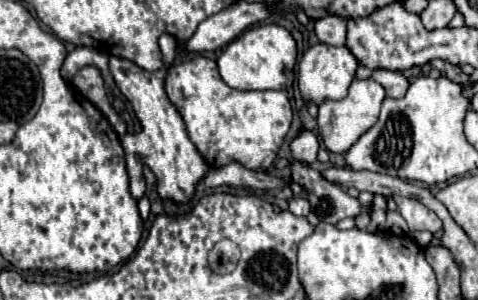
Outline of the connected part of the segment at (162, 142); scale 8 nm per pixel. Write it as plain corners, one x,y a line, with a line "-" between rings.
163,34
159,38
159,48
163,52
165,66
157,72
147,72
133,62
117,56
109,56
109,70
113,80
117,82
119,90
127,96
127,100
133,104
133,110
137,118
141,120
143,130
139,134
125,134
121,138
123,150
125,150
126,167
130,180
130,192
136,199
145,195
146,183
143,176
144,164
147,164
153,174
157,176
157,192
163,200
171,200
177,206
185,206
193,200
197,184
207,176
209,166
197,152
195,144
189,140
185,122
181,114
175,110
175,106
169,102
165,94
165,72
169,64
177,56
177,40
171,34

